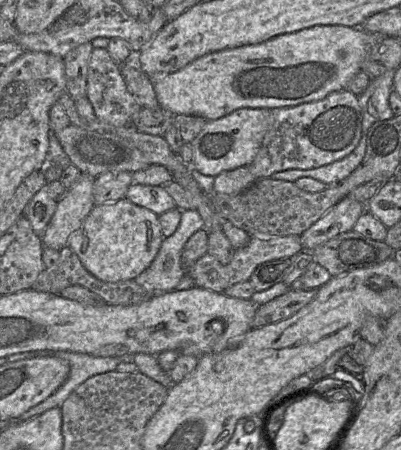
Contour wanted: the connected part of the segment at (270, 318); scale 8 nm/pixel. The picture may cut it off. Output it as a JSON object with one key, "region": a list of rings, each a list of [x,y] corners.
{"region":[[[318,289],[293,290],[257,308],[251,328],[259,328],[290,318],[316,297]]]}

